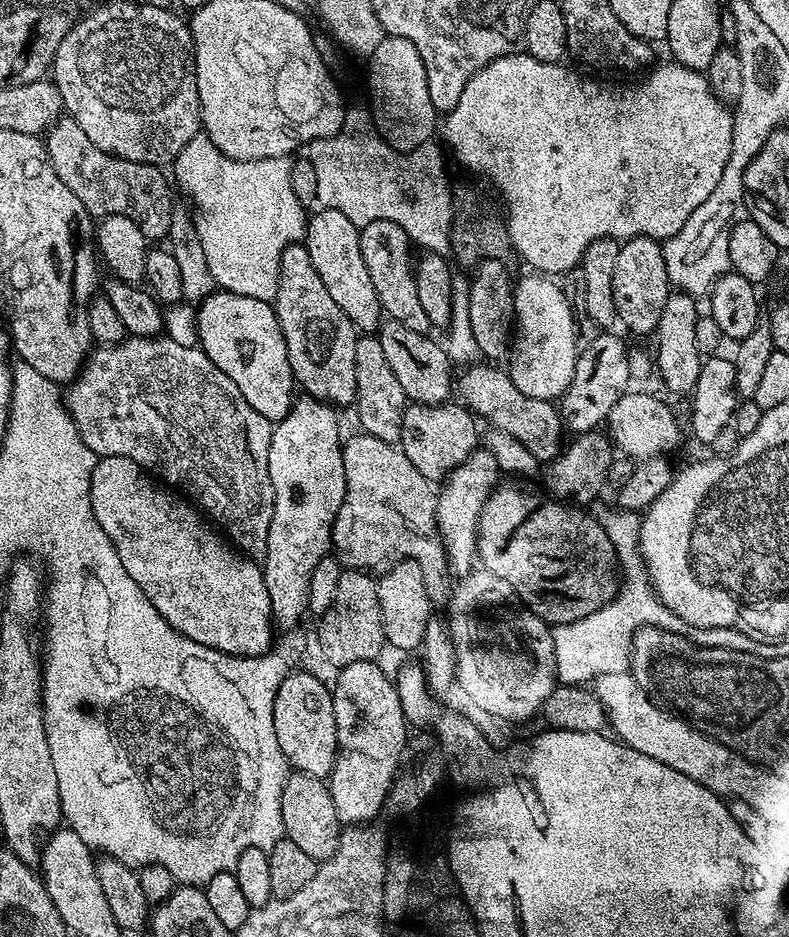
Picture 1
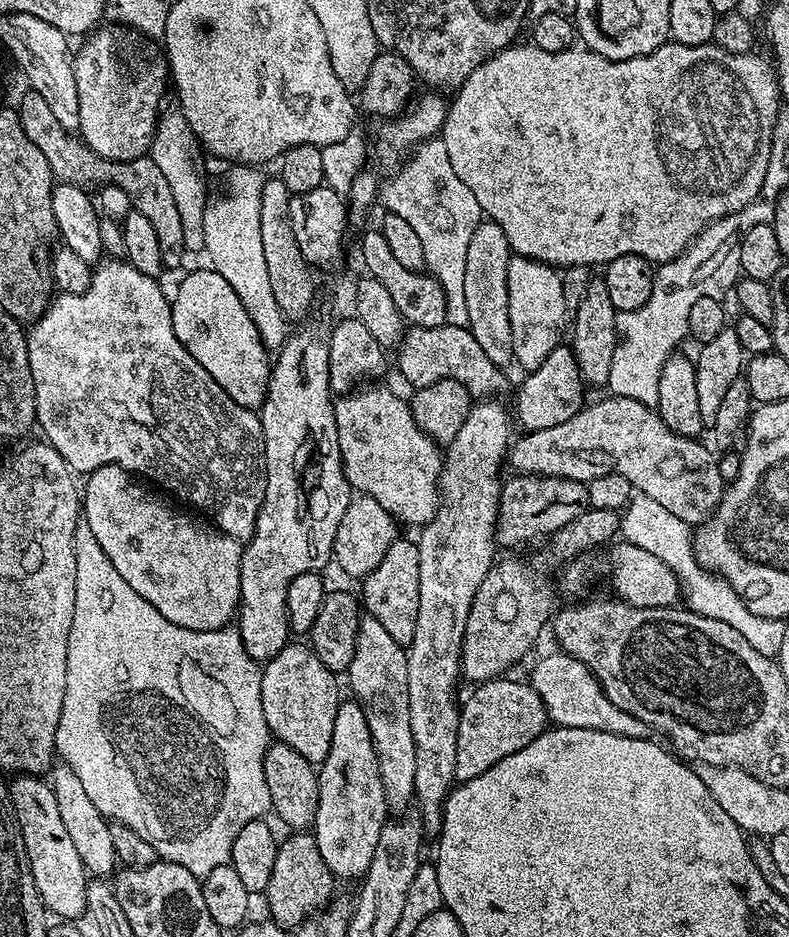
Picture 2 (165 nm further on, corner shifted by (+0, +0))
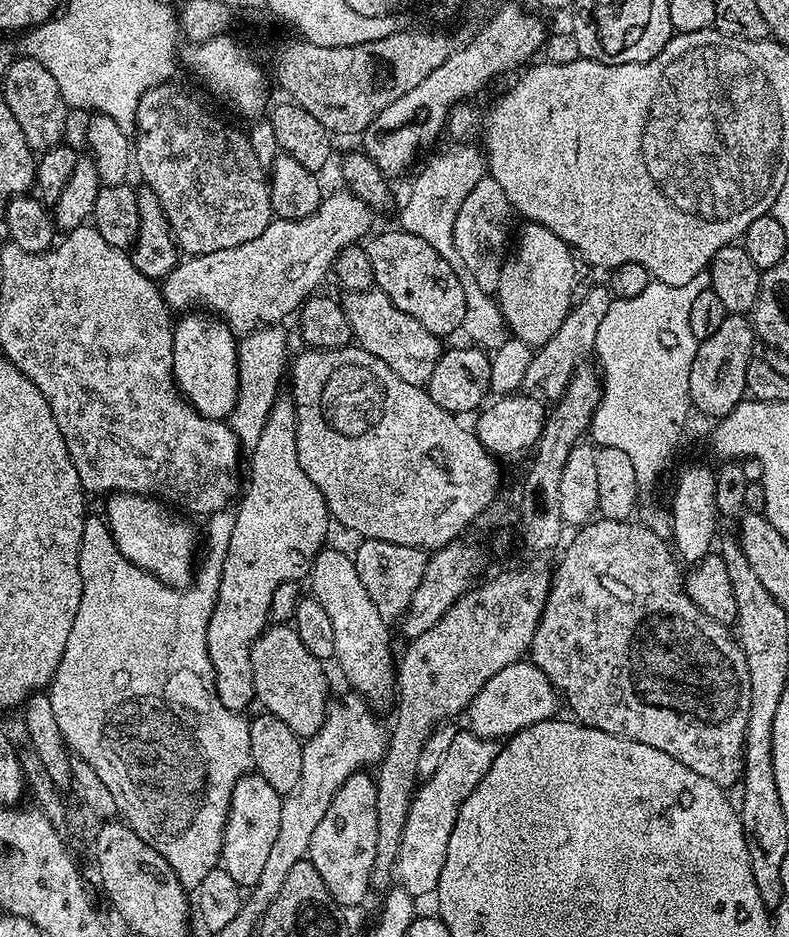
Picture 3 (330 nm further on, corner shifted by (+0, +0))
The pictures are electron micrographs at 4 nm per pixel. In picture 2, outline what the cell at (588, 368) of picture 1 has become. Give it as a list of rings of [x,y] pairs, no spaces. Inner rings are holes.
[[[561,346],[550,350],[546,362],[542,362],[542,366],[538,366],[533,372],[527,373],[523,377],[525,380],[521,382],[520,389],[516,392],[516,414],[514,410],[514,420],[521,424],[524,432],[533,432],[534,430],[546,430],[546,426],[558,426],[558,422],[567,422],[568,419],[574,418],[574,414],[578,414],[585,407],[584,391],[586,385],[584,379],[580,377],[578,370],[578,362],[576,356],[572,353],[571,347]]]

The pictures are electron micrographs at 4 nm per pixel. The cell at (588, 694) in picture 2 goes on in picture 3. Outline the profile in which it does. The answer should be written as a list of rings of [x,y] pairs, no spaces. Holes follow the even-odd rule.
[[[525,658],[506,666],[506,670],[498,670],[498,674],[478,690],[472,705],[466,710],[467,727],[478,736],[499,741],[538,722],[553,719],[559,708],[562,708],[562,697],[550,678],[546,678],[531,659]]]

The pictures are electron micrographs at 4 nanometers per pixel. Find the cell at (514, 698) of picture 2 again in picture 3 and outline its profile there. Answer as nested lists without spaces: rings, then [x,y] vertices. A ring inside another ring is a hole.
[[[471,730],[457,731],[438,770],[434,770],[434,774],[423,781],[412,795],[394,873],[399,887],[405,888],[410,895],[423,898],[435,893],[438,878],[442,878],[446,850],[450,847],[450,834],[454,831],[454,822],[458,822],[458,810],[462,810],[462,802],[474,794],[474,786],[486,778],[486,770],[494,766],[497,751],[497,741],[478,736]]]

